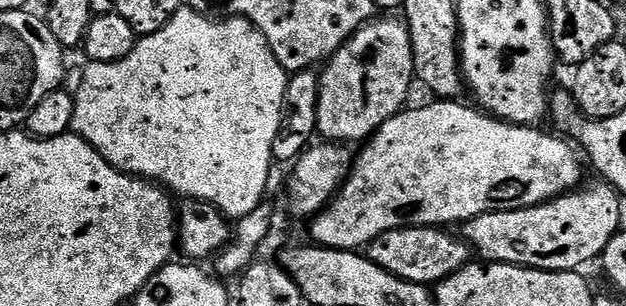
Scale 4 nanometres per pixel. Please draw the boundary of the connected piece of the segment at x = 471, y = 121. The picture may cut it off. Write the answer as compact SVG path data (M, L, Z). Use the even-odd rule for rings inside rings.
M458 101L434 102L438 103L430 103L427 107L412 108L413 106L411 106L409 109L399 111L373 137L365 140L364 146L361 148L363 151L359 155L357 152L352 163L352 174L342 184L340 194L321 215L309 224L308 230L315 244L324 247L337 247L340 251L362 249L369 245L373 239L384 234L385 231L391 231L397 227L437 227L450 225L446 223L458 222L461 224L467 219L474 219L489 211L519 211L525 207L535 207L541 203L547 203L549 199L557 199L558 196L575 190L581 184L578 182L582 179L582 167L578 164L573 149L564 140L557 139L554 135L545 135L544 132L538 131L542 129L534 125L519 127L516 123L503 123L501 119L495 119L493 115L483 113L473 106L470 108L465 107L462 103L454 103Z

